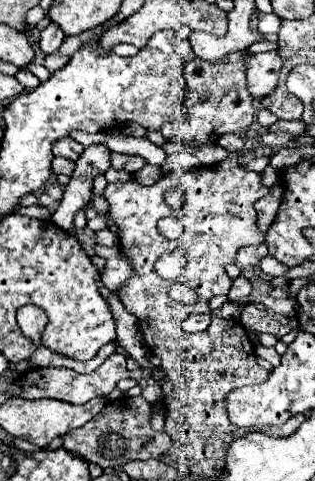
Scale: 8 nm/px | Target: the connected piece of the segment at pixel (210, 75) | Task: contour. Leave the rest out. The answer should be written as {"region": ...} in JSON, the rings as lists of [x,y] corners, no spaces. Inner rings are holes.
{"region":[[[237,51],[235,55],[227,55],[217,65],[209,65],[199,57],[191,63],[185,63],[187,89],[183,99],[189,117],[183,123],[165,123],[161,127],[165,141],[177,141],[183,145],[209,145],[225,133],[239,135],[251,127],[255,107],[245,81],[245,59],[249,55],[249,51]]]}

